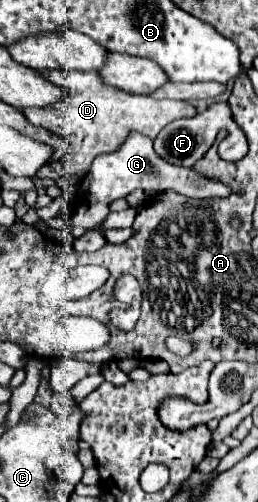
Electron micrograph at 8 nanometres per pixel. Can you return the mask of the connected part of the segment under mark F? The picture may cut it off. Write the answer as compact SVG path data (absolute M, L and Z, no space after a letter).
M220 100L220 102L210 104L206 110L198 112L194 118L182 118L182 120L174 120L174 122L166 124L162 128L162 132L158 134L158 138L154 140L154 150L166 162L170 162L174 166L190 168L214 144L216 134L224 128L230 128L232 124L234 124L234 120L232 120L232 114L230 114L230 104L226 100Z

